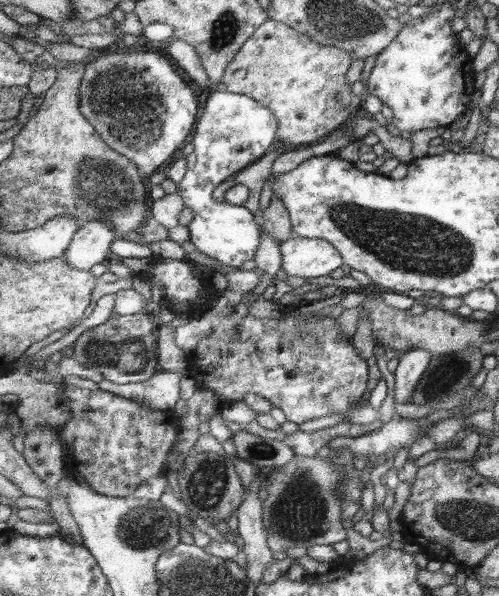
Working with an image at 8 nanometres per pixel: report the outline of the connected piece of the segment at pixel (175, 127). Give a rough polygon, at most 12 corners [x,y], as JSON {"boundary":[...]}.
{"boundary":[[103,50],[81,108],[147,178],[199,112],[159,52]]}

